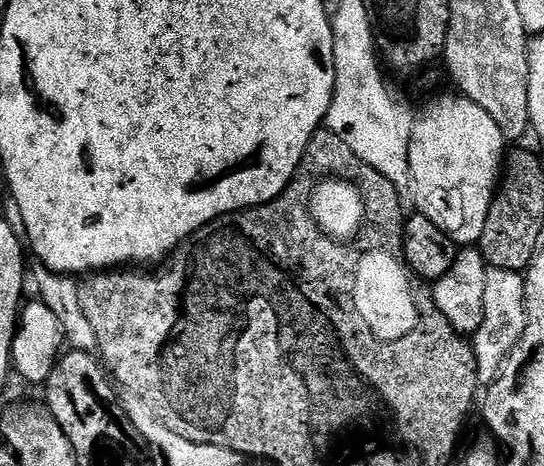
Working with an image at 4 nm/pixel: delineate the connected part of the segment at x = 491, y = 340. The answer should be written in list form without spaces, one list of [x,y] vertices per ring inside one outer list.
[[[494,270],[486,272],[486,296],[482,324],[471,335],[472,350],[476,354],[476,376],[481,383],[496,381],[504,359],[512,353],[528,323],[528,309],[524,307],[524,274],[515,270]]]

